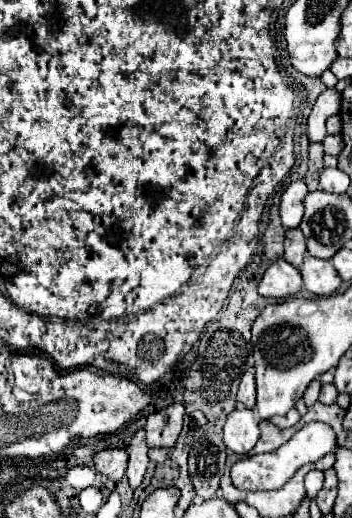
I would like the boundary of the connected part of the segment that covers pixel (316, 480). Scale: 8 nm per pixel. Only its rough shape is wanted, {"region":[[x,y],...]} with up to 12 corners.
{"region":[[311,470],[305,476],[307,498],[323,488],[323,472]]}

